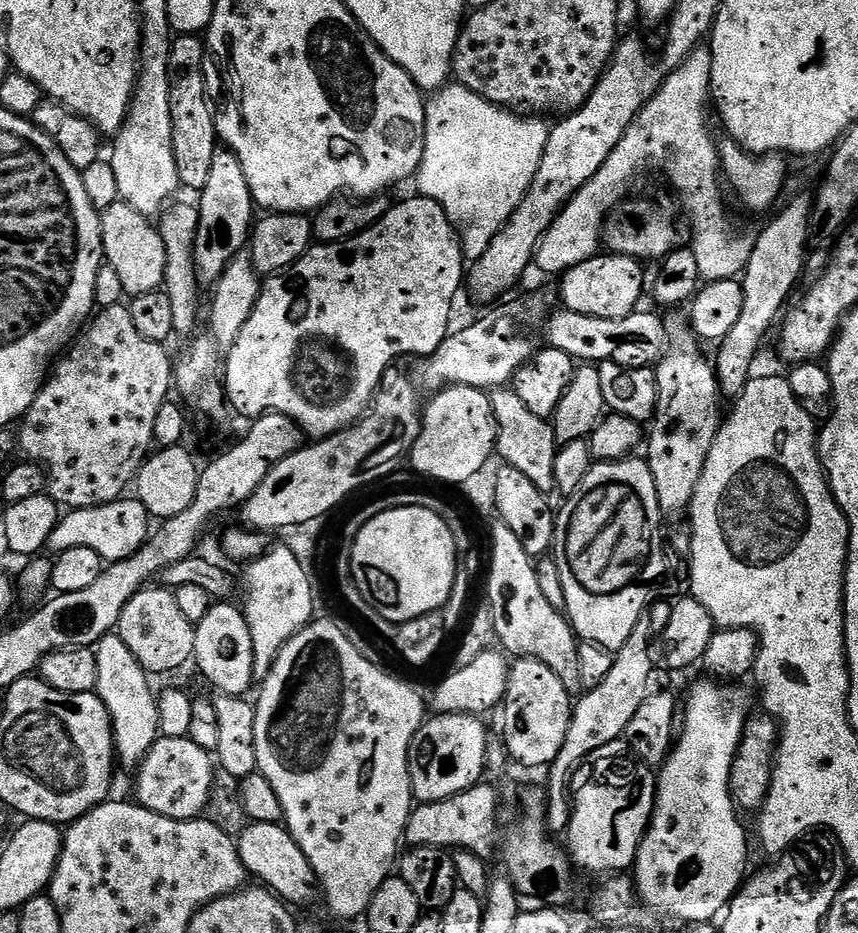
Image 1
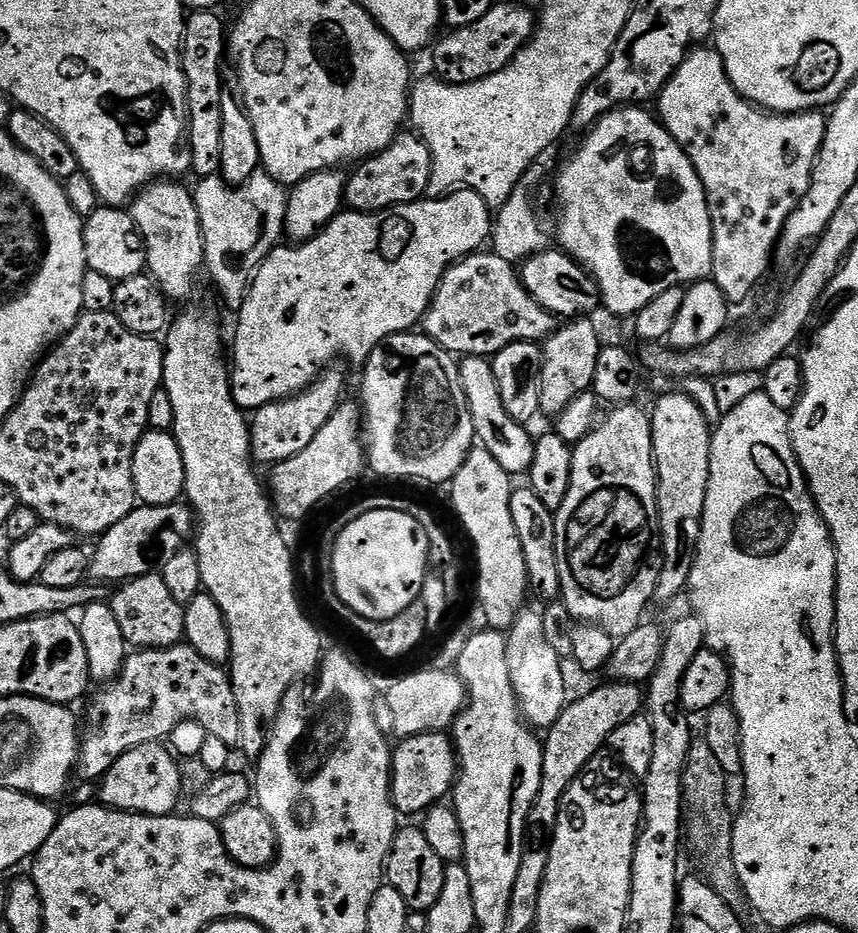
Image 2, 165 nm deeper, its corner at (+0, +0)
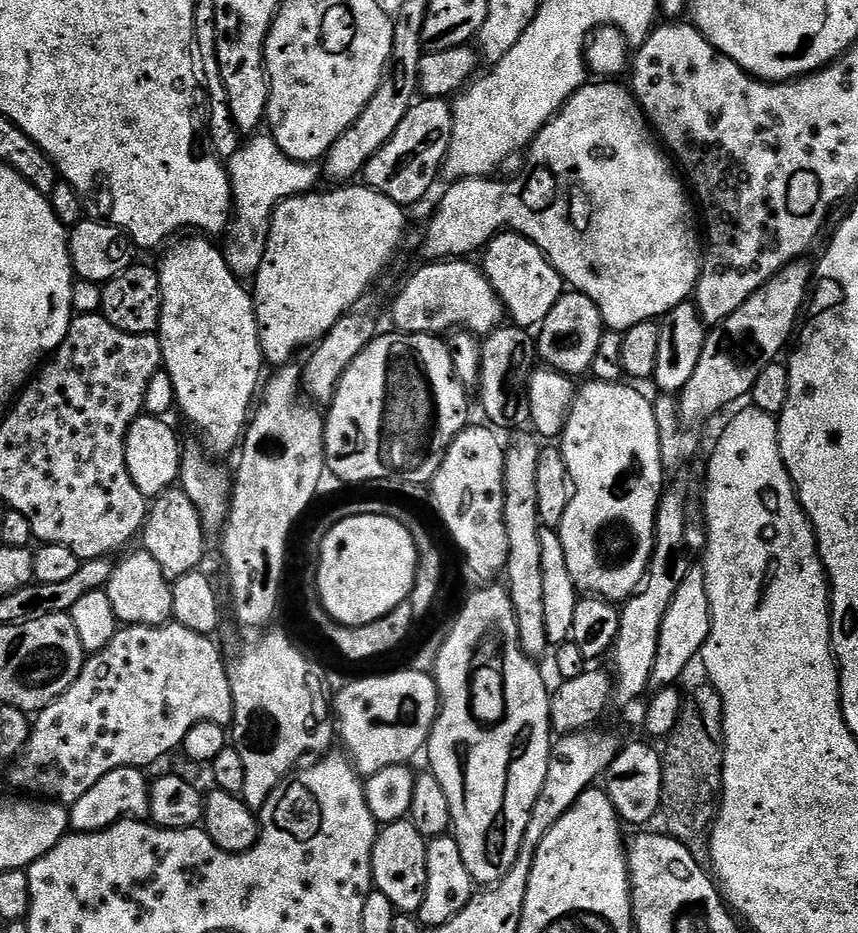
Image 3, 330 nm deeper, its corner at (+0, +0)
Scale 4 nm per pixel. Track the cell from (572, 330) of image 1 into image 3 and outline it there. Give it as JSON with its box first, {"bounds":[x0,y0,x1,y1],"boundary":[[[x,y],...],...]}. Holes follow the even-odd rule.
{"bounds":[391,258,506,338],"boundary":[[[448,258],[443,262],[428,262],[424,264],[404,285],[392,304],[391,327],[401,334],[426,334],[427,336],[440,336],[451,333],[453,330],[463,330],[472,333],[477,338],[483,338],[495,328],[505,323],[506,313],[504,303],[498,298],[494,286],[484,276],[483,267],[476,268],[464,258]]]}

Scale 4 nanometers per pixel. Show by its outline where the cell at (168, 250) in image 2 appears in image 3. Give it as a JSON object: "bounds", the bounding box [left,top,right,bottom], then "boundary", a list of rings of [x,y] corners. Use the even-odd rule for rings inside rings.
{"bounds":[158,234,266,458],"boundary":[[[200,234],[193,235],[193,237],[193,240],[177,239],[175,243],[167,249],[169,252],[161,258],[160,264],[158,263],[160,293],[162,294],[162,314],[160,315],[160,331],[158,333],[160,337],[160,349],[162,350],[162,368],[163,371],[170,374],[170,378],[174,382],[176,408],[178,412],[181,412],[181,414],[196,427],[196,432],[200,435],[197,436],[199,443],[203,444],[205,449],[207,449],[213,457],[224,458],[220,456],[226,455],[227,452],[235,453],[238,445],[243,441],[244,429],[250,419],[250,413],[254,408],[254,401],[258,396],[258,389],[262,384],[262,375],[260,376],[260,371],[266,368],[266,361],[264,358],[264,351],[260,345],[260,331],[258,330],[258,322],[256,321],[256,306],[253,293],[249,291],[249,289],[247,292],[247,290],[240,285],[243,284],[241,277],[233,274],[230,270],[230,266],[226,262],[223,251],[221,251],[217,245],[215,248],[215,246],[212,245],[215,243],[213,243],[211,239],[205,238]]]}

